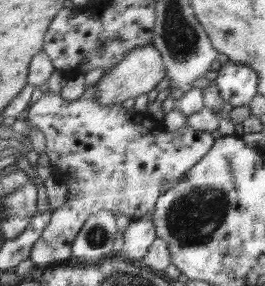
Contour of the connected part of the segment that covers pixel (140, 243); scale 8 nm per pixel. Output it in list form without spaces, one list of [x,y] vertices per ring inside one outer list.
[[[149,219],[131,222],[124,233],[125,243],[120,256],[128,261],[140,263],[157,239],[157,229]]]

